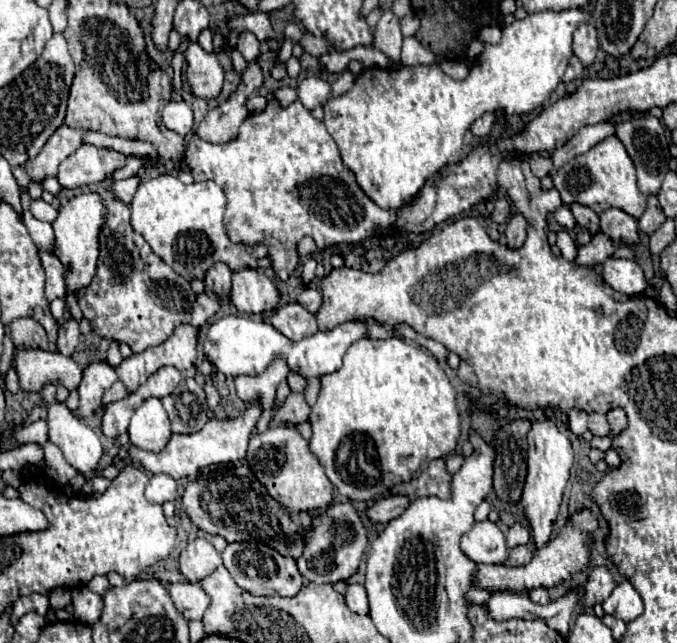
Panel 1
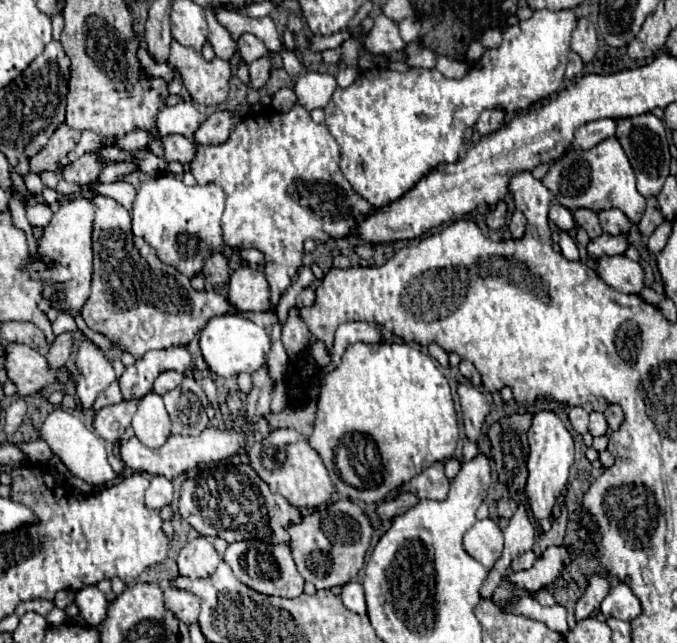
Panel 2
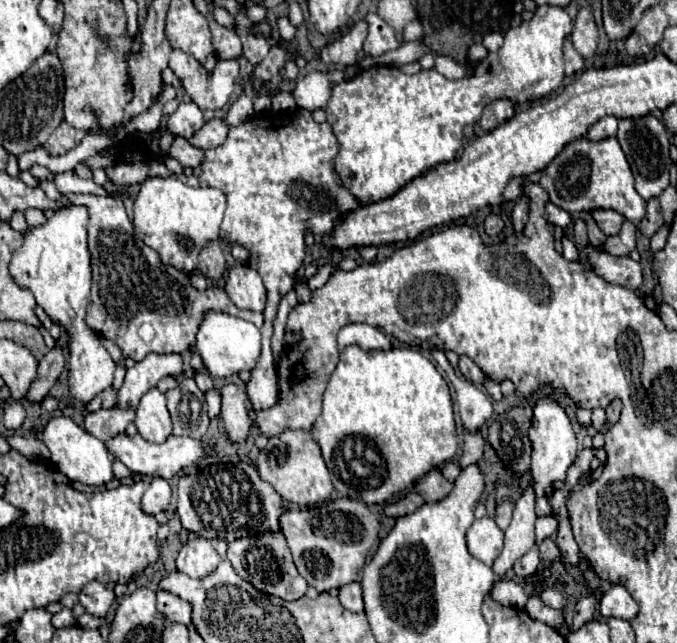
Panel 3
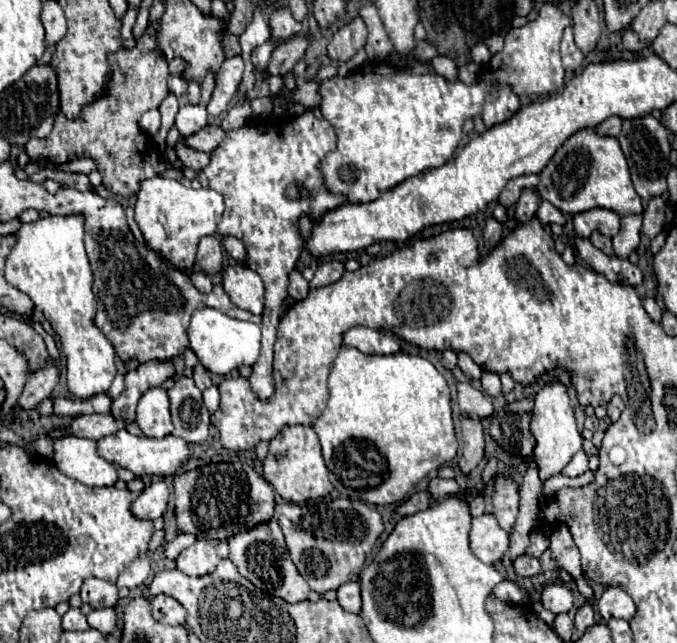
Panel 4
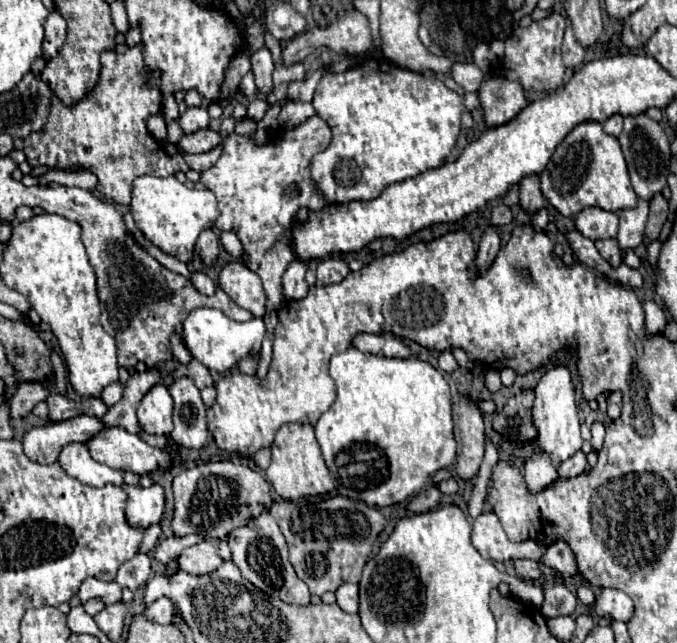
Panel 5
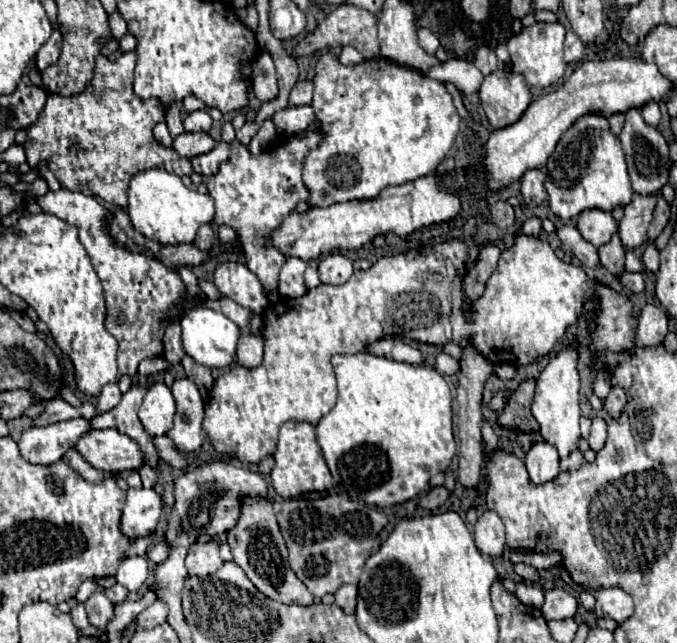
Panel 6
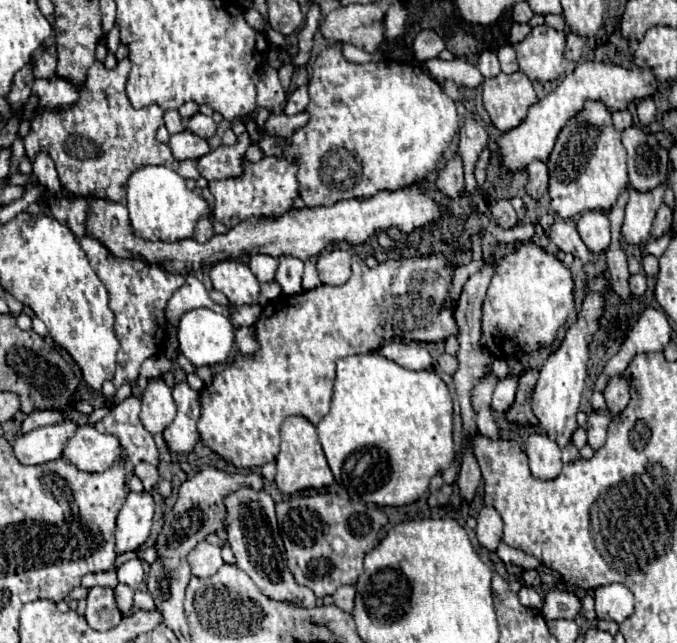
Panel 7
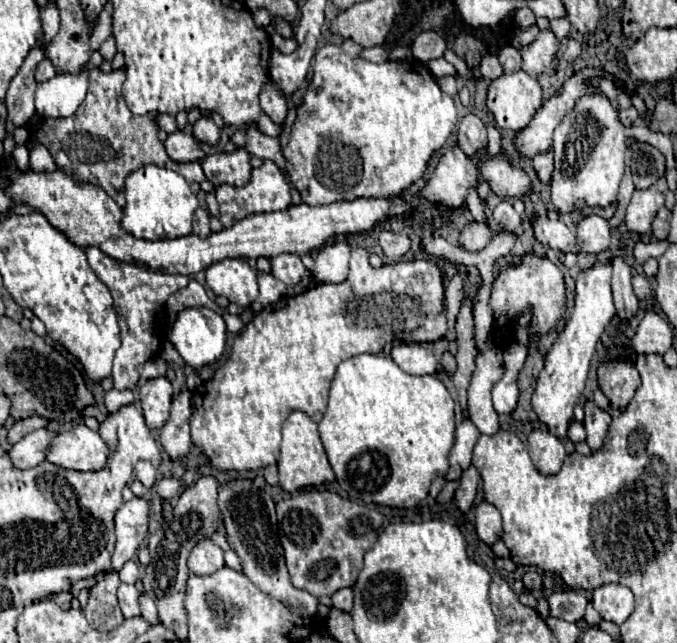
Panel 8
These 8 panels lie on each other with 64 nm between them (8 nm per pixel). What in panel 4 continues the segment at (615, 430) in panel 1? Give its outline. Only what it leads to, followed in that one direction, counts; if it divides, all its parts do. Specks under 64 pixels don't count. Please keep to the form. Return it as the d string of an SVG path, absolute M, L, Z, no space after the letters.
M614 396L614 398L608 402L608 418L610 418L612 422L616 422L616 420L620 418L622 410L624 410L624 402L622 402L622 398L620 398L620 396Z

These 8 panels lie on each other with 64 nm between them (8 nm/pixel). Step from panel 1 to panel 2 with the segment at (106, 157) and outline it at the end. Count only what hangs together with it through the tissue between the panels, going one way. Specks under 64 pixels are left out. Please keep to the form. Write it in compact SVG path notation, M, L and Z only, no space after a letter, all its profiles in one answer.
M88 152L88 154L82 154L80 158L76 158L74 162L70 162L68 166L60 168L60 174L66 182L90 184L90 182L98 180L104 166L106 166L104 160L100 160L94 152Z

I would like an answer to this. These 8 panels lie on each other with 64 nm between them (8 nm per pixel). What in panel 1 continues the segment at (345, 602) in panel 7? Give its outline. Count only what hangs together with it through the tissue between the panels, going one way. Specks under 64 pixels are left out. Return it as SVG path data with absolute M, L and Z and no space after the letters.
M350 584L348 590L346 590L346 594L344 594L344 598L346 598L346 604L348 604L348 608L352 612L356 612L356 614L368 614L368 598L366 598L364 586Z

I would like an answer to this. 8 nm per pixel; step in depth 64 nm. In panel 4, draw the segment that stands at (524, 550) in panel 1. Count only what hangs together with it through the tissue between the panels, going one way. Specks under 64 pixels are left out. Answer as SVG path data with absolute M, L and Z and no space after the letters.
M524 554L524 556L516 558L514 570L518 576L536 576L540 572L540 562L538 562L538 558Z

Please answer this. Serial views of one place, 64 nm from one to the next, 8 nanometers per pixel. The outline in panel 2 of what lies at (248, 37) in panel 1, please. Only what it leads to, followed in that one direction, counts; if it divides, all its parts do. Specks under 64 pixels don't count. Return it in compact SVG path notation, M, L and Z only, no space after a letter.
M242 34L240 40L238 40L238 50L240 50L240 56L242 56L248 64L266 54L264 42L260 42L254 34Z

